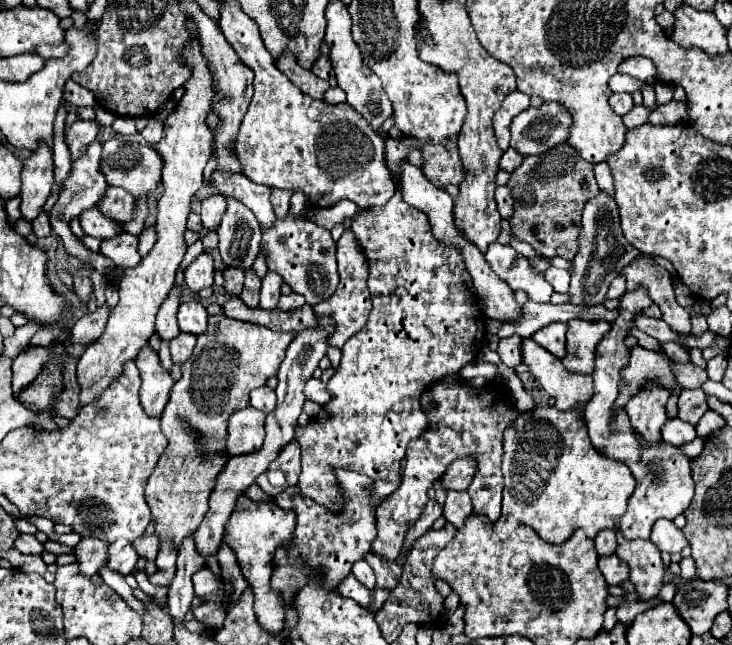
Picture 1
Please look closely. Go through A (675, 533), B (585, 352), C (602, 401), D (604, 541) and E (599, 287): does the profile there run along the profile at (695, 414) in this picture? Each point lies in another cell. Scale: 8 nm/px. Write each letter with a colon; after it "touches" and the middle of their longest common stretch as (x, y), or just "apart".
A: apart
B: apart
C: apart
D: apart
E: apart

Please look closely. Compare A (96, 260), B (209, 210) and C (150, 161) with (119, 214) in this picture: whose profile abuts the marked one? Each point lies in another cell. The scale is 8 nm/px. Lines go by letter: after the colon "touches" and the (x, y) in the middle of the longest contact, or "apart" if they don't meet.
A: touches (103, 196)
B: apart
C: touches (126, 190)

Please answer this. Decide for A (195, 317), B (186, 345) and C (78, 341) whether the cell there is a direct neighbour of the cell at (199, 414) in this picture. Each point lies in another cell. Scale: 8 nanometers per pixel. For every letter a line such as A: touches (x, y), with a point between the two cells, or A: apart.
A: touches (206, 327)
B: touches (192, 352)
C: apart

